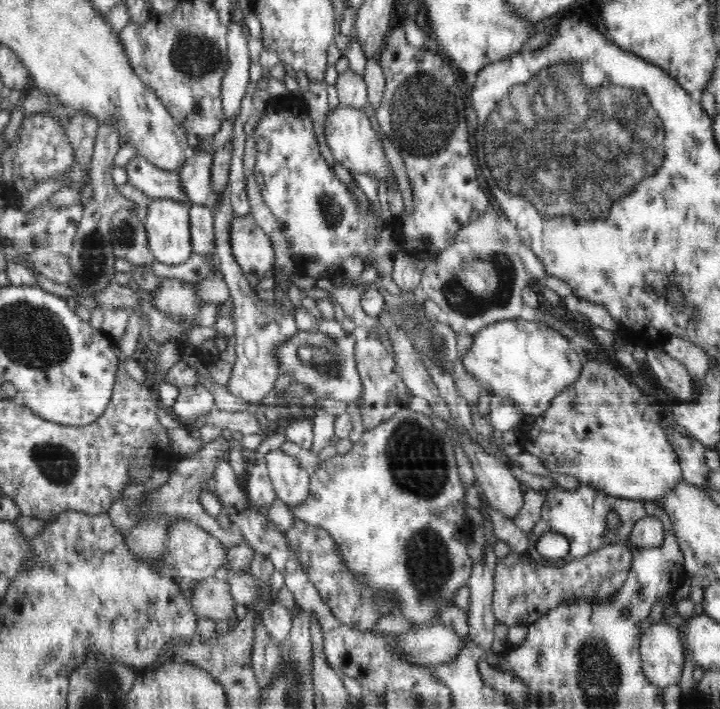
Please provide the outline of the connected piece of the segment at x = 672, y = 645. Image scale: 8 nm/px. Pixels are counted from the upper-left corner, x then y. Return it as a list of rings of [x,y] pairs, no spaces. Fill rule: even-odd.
[[[664,621],[642,629],[639,651],[646,678],[658,688],[679,685],[685,652],[679,625]]]

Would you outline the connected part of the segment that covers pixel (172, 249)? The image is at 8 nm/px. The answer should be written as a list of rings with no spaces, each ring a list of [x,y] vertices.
[[[155,198],[147,206],[145,231],[148,246],[156,260],[170,266],[182,264],[192,256],[192,239],[190,234],[189,204],[172,199]]]

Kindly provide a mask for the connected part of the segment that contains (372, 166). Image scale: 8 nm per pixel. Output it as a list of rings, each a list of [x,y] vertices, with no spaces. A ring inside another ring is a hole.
[[[339,105],[335,111],[328,113],[324,124],[324,136],[334,159],[351,173],[372,175],[379,180],[392,184],[395,176],[392,166],[386,160],[386,154],[380,139],[372,129],[372,122],[363,109]]]

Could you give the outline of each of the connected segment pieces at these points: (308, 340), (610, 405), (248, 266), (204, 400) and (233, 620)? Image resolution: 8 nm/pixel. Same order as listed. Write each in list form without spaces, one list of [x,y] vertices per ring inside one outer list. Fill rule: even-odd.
[[[298,329],[296,334],[287,338],[278,350],[276,359],[282,373],[290,373],[295,383],[308,387],[306,403],[319,406],[325,399],[344,401],[354,405],[362,398],[362,380],[355,360],[356,338],[354,333],[344,333],[334,339],[320,331],[305,332]]]
[[[586,359],[578,381],[558,394],[546,413],[532,418],[532,428],[528,434],[516,437],[516,443],[522,444],[522,448],[530,454],[538,456],[544,467],[574,476],[593,490],[614,498],[648,502],[662,500],[683,478],[678,455],[660,425],[659,414],[652,410],[650,404],[643,404],[634,397],[634,390],[638,390],[638,387],[630,384],[618,370],[614,370],[614,365],[610,368],[612,366],[608,365],[611,364]]]
[[[250,214],[234,216],[230,224],[230,245],[234,260],[242,267],[251,286],[274,267],[276,256],[270,236],[255,223]]]
[[[185,386],[179,390],[169,411],[183,426],[193,426],[199,417],[206,417],[214,408],[213,395],[204,386]]]
[[[212,575],[194,582],[191,589],[190,604],[197,618],[210,618],[218,624],[228,621],[230,629],[236,626],[238,617],[234,612],[235,602],[228,582]]]

